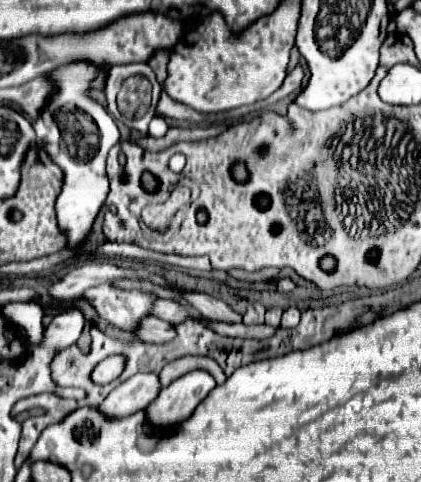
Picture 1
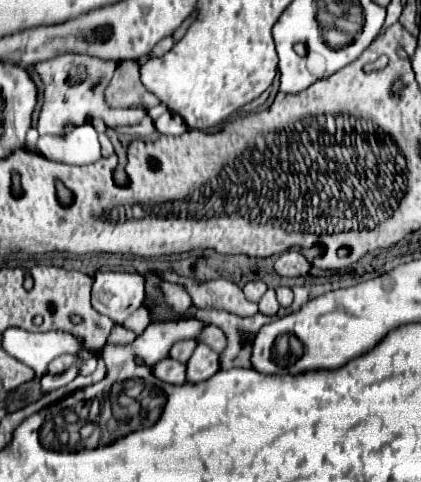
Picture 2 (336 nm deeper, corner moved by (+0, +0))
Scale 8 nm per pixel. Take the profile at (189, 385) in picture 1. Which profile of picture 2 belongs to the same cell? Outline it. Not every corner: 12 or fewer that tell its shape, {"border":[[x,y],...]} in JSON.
{"border":[[198,345],[186,363],[186,381],[200,383],[212,377],[218,353]]}

